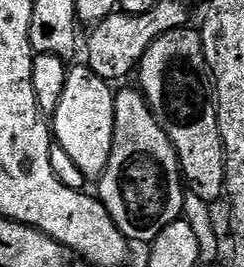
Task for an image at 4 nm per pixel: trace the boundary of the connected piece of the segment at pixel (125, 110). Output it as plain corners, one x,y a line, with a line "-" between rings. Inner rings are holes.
120,89
116,93
113,149
109,156
109,164
102,178
98,179
97,186
99,186
97,191
99,201
109,212
109,216
113,216
117,228
132,243
150,244
170,222
180,221
185,183
179,168
179,157
176,156
173,144
163,130
162,124
155,119
151,105
138,89
123,91

